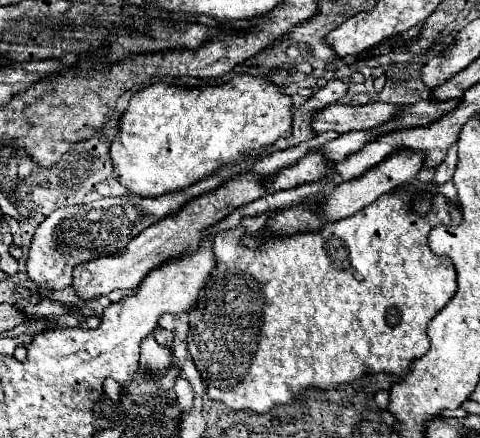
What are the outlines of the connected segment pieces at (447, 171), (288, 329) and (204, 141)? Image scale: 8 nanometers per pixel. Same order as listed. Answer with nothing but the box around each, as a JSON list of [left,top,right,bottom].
[[435,147,455,185],[187,191,463,413],[109,75,291,199]]

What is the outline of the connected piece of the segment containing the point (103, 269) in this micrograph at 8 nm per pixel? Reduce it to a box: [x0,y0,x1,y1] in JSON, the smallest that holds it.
[73,131,337,299]

